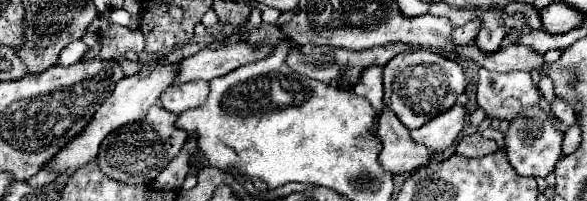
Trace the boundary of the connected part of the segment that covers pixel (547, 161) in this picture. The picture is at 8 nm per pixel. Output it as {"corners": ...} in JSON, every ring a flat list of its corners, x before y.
{"corners":[[527,109,521,117,517,117,507,133,505,133,505,147,507,147,507,159,513,165,513,169,519,175,527,177,545,177,547,173,553,171,555,161,561,159,561,141,563,133,559,133,553,123,549,121,547,113,541,109]]}

